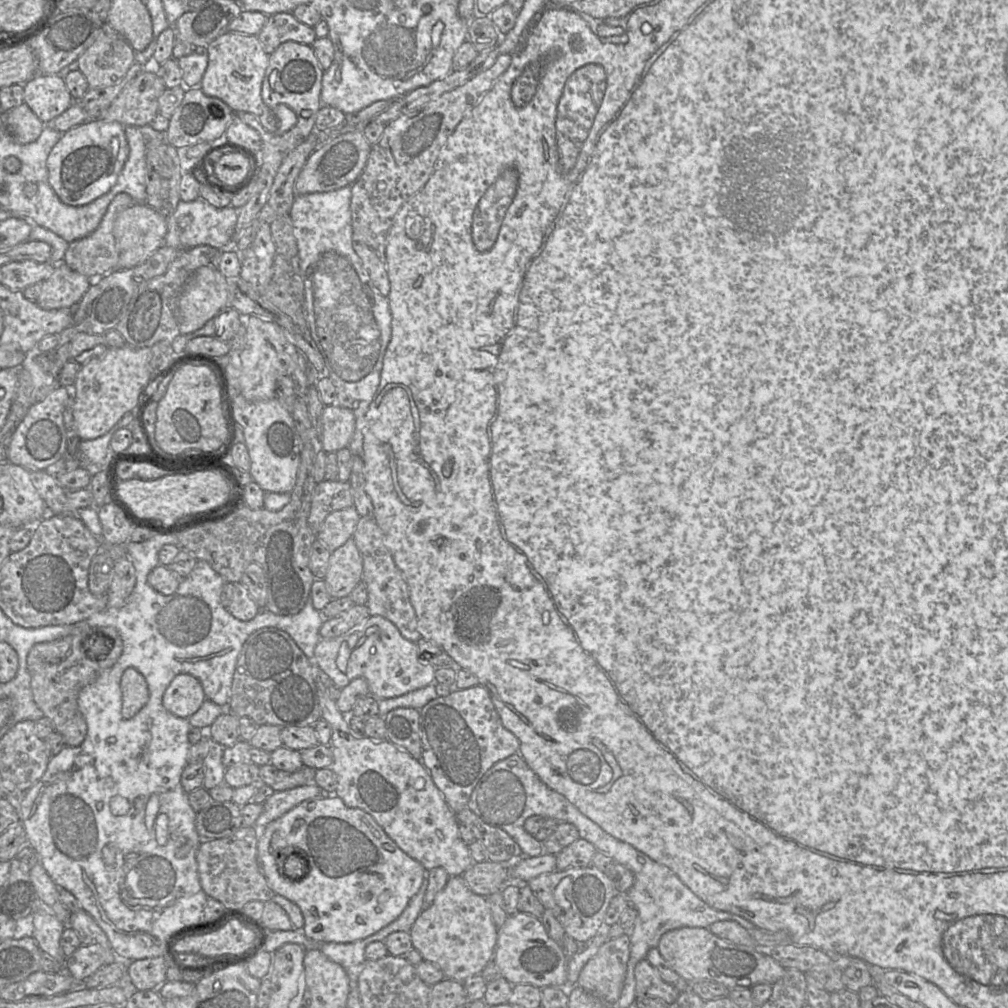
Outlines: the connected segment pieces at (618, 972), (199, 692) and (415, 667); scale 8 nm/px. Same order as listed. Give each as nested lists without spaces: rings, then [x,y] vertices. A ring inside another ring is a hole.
[[[629,935],[606,941],[582,968],[576,985],[614,1006],[624,987],[629,956]]]
[[[178,674],[165,690],[162,704],[175,716],[188,719],[205,700],[203,687],[197,678],[190,674]]]
[[[369,616],[363,624],[336,638],[321,638],[314,650],[314,661],[340,689],[355,678],[364,678],[370,695],[379,700],[404,695],[435,681],[436,668],[423,662],[417,643],[404,638],[397,627],[382,616]]]

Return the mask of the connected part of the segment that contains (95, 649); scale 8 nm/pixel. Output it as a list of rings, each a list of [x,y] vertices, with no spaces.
[[[92,627],[77,634],[51,641],[35,644],[27,657],[27,668],[31,678],[31,690],[37,706],[44,716],[49,718],[55,731],[60,733],[67,746],[80,746],[87,733],[87,724],[77,704],[78,695],[82,688],[93,683],[106,669],[112,667],[123,651],[123,641],[114,627]]]

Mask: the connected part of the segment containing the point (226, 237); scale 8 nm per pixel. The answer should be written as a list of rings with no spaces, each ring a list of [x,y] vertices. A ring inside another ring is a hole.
[[[201,198],[191,202],[180,201],[173,216],[178,219],[182,216],[189,215],[192,217],[192,223],[180,232],[181,248],[175,249],[190,249],[197,246],[211,246],[221,252],[231,249],[233,247],[233,234],[235,232],[239,210],[230,206],[215,208]]]

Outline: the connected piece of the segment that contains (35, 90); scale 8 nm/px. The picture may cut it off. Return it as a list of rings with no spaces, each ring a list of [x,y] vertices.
[[[37,74],[24,85],[24,103],[44,123],[51,124],[74,102],[58,74]]]

